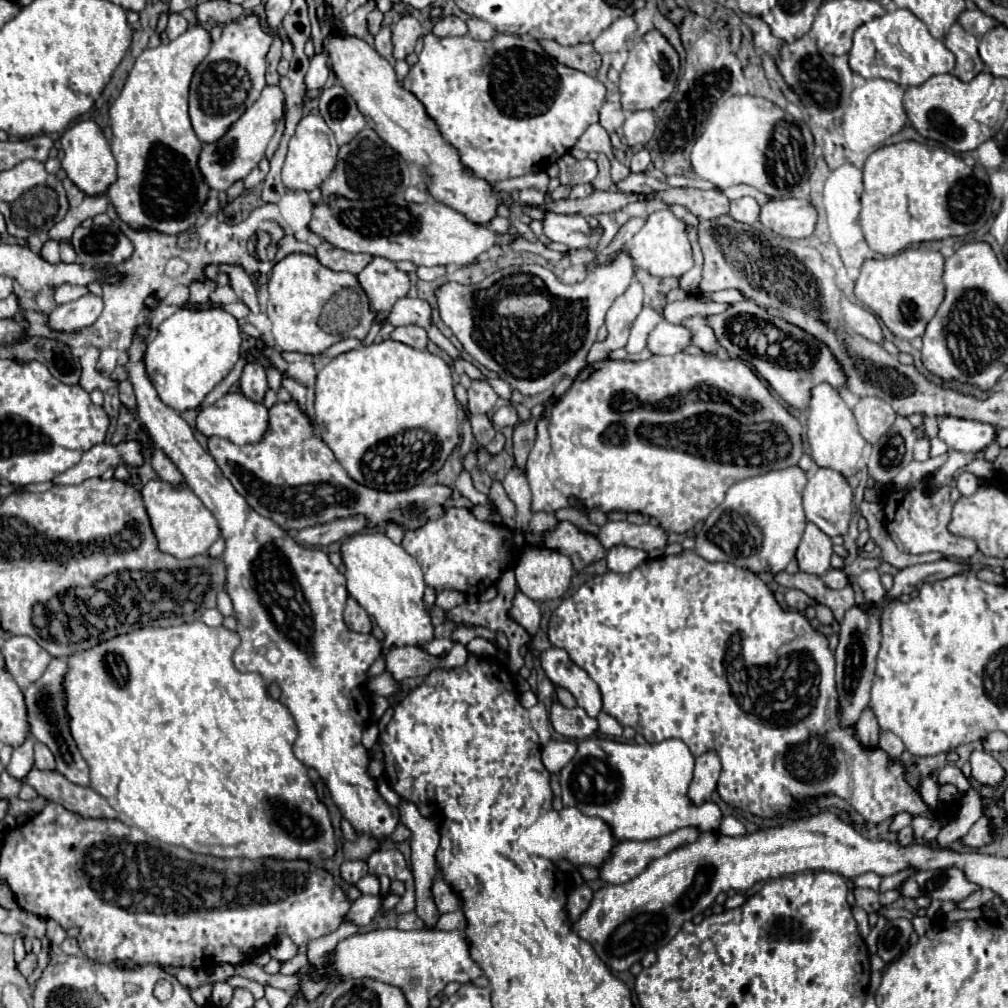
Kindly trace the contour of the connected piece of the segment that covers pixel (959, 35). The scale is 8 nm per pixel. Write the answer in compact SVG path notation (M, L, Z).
M954 23L950 33L944 37L944 45L956 55L954 75L960 81L972 81L984 71L984 63L978 55L978 37L966 33L958 23Z

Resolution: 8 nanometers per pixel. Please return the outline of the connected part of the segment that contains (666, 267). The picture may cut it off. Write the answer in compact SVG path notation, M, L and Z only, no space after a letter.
M656 211L648 215L646 225L628 243L628 251L634 263L654 277L680 277L694 265L686 225L680 219L676 219L672 211Z

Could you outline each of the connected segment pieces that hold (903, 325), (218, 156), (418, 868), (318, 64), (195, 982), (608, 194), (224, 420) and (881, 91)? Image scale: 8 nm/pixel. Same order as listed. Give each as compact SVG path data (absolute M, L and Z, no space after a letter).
M906 249L884 259L868 259L856 281L856 299L870 307L898 339L920 337L944 299L944 257L938 251Z
M278 85L264 87L258 101L230 127L230 131L220 141L202 147L198 165L210 189L226 191L234 181L244 179L264 159L264 151L276 131L276 123L284 119L284 101L286 95Z
M406 799L400 801L398 811L400 811L400 823L412 831L410 841L412 841L412 875L416 885L416 913L428 925L428 929L432 929L436 919L440 917L440 913L436 911L436 905L432 903L432 883L436 877L436 851L440 845L440 823L436 823L436 819L428 819L420 815L420 809L416 807L416 803L408 803Z
M326 53L314 55L310 59L310 69L308 69L306 77L304 77L306 87L308 87L306 97L316 97L318 91L320 91L320 87L324 87L326 79L328 79L328 67L326 67L326 63L328 63L328 55Z
M164 967L164 969L170 971L172 975L176 975L176 979L186 989L196 989L208 981L208 975L202 969L188 969L188 967Z
M594 191L592 195L584 197L584 199L562 199L562 201L552 201L552 203L544 203L540 205L542 211L552 209L556 213L566 213L566 215L582 215L582 217L596 217L600 213L612 213L612 211L620 211L626 209L630 203L638 203L638 201L648 201L652 199L652 195L632 195L632 193L622 193L622 191Z
M226 393L214 405L202 409L196 417L196 429L206 437L224 437L236 445L256 443L268 425L268 409L264 403L252 403L252 399L244 399L242 393Z
M868 79L862 87L854 89L850 105L842 117L842 135L848 147L854 153L872 153L880 145L884 145L886 139L902 131L908 119L902 99L904 99L904 89L898 83L886 79Z

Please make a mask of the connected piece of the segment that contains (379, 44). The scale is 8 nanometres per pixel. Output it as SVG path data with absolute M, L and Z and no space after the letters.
M382 27L380 29L380 33L376 35L376 43L374 43L374 47L376 47L376 51L390 63L390 65L394 65L396 63L396 59L394 59L394 55L392 55L392 41L390 41L390 27Z

